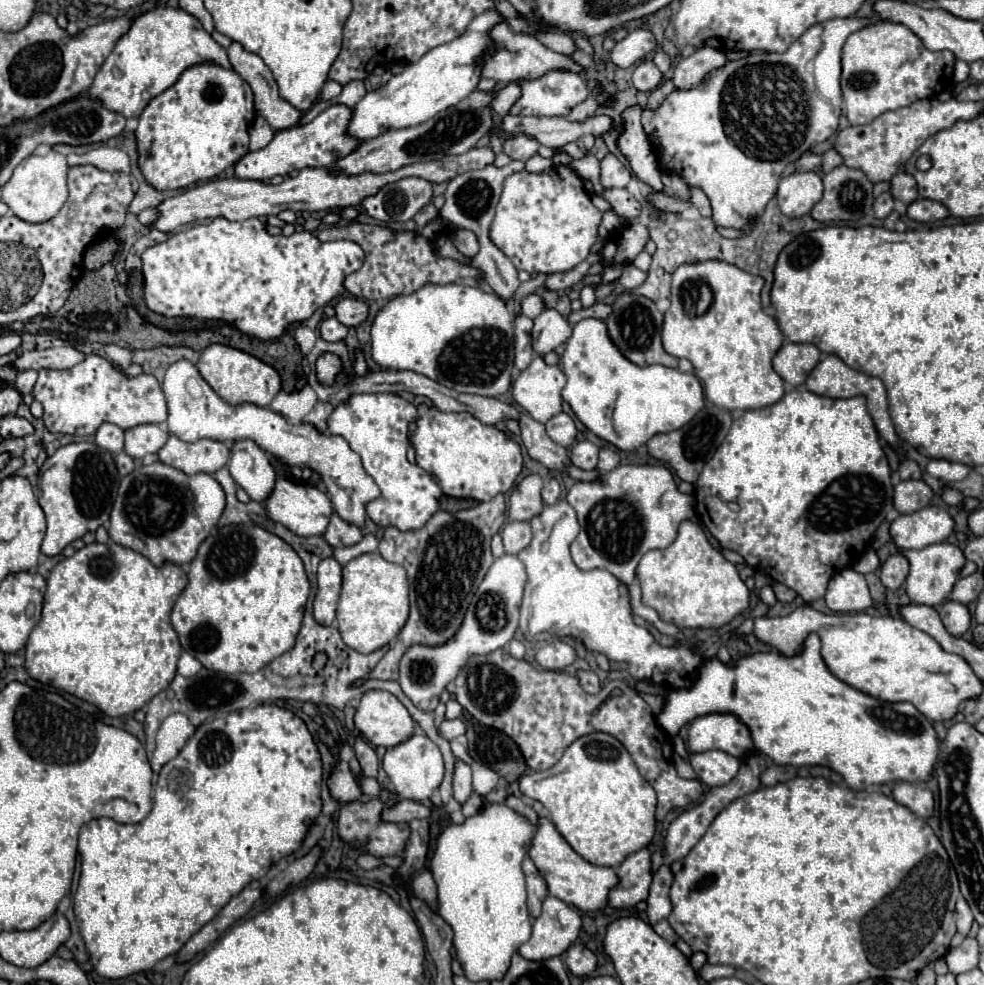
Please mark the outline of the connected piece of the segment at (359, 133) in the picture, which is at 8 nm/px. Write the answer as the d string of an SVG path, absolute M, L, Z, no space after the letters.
M489 9L477 15L463 35L453 41L439 45L425 53L417 63L405 67L401 75L393 75L387 85L377 91L367 93L355 107L349 123L349 135L357 139L373 139L389 129L405 129L419 125L439 111L445 111L451 105L457 105L471 91L477 89L483 71L483 57L489 49L495 49L495 43L489 31L501 23L505 17L497 9Z

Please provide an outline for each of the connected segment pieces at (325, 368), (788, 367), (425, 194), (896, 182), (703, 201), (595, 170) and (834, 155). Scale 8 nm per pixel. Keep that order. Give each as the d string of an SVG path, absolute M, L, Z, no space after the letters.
M325 353L317 359L317 377L321 383L325 385L331 385L337 377L339 371L343 371L343 365L341 365L341 359L337 355L331 355L331 353Z
M787 341L773 359L773 369L791 387L803 385L809 371L821 361L821 351L813 343Z
M405 177L401 181L389 183L377 195L363 201L365 211L379 221L409 221L413 215L425 207L433 197L433 187L429 181L419 177Z
M899 171L899 173L891 179L891 193L893 193L895 199L903 201L905 205L913 203L913 201L919 197L919 193L917 193L917 183L915 183L913 175L909 175L909 173L905 173L905 171Z
M689 187L689 193L691 193L691 203L699 209L699 213L705 217L711 217L711 203L709 203L707 195L697 187Z
M585 153L581 159L573 159L569 167L577 171L577 175L583 180L590 180L594 191L600 195L603 192L603 186L600 183L600 161L593 153Z
M829 149L829 151L823 155L823 163L821 163L821 169L823 169L823 173L829 173L829 171L833 171L835 167L839 167L841 163L843 163L841 155L839 155L835 149Z

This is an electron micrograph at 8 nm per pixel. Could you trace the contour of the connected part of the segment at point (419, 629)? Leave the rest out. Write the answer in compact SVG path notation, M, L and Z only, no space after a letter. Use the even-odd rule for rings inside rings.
M497 495L487 503L479 503L471 509L457 513L437 511L425 527L417 531L399 531L397 527L387 527L383 539L379 541L379 553L401 567L407 569L411 583L411 615L401 629L395 647L379 661L379 665L369 675L371 679L397 679L399 659L411 645L441 645L463 623L463 615L475 595L479 583L483 581L487 569L495 561L491 555L491 537L499 533L505 523L505 495Z

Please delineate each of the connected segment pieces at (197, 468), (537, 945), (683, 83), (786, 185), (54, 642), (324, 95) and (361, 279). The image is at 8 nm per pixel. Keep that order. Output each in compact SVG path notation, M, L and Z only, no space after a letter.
M169 435L163 449L157 453L159 461L171 465L187 475L193 473L215 473L229 461L229 447L221 441L201 439L197 443L181 441Z
M557 897L543 901L543 913L533 923L533 933L527 943L519 947L519 955L533 961L545 961L567 951L579 937L581 917Z
M711 47L697 49L691 57L679 61L679 65L675 67L673 85L675 85L675 89L697 87L697 83L703 83L703 79L707 77L709 71L719 69L725 63L727 63L727 57L723 51L711 49Z
M791 173L781 177L777 189L779 209L791 217L807 215L823 195L823 181L817 173Z
M91 543L91 545L85 545L83 549L79 549L73 557L65 559L65 561L59 561L49 579L47 579L47 593L45 593L45 605L43 605L43 613L41 613L41 621L37 623L37 627L31 631L29 635L29 641L27 641L27 647L25 647L25 663L24 667L27 669L27 673L41 681L41 683L49 683L57 689L63 689L87 703L93 703L95 707L99 707L105 715L109 717L121 717L121 715L127 715L127 713L133 713L137 709L141 709L145 703L149 703L157 693L161 693L175 677L175 665L177 665L177 659L181 655L181 645L179 645L179 639L177 639L177 633L171 625L171 609L177 601L177 597L181 595L181 591L185 589L187 585L187 575L183 573L183 569L179 565L173 565L173 563L167 563L163 567L155 567L147 557L143 557L141 553L129 549L129 547L123 547L123 545L117 545L117 543Z
M327 81L327 83L325 83L325 87L323 87L323 91L321 91L321 95L319 95L319 101L337 97L337 95L341 93L341 89L343 89L343 87L341 87L337 81Z
M353 223L349 227L329 227L323 229L317 235L321 241L325 237L329 239L349 239L355 241L357 245L363 247L365 251L365 265L363 269L351 273L345 279L345 289L359 297L359 299L391 299L397 295L409 295L417 289L421 289L425 283L453 283L459 277L479 277L481 271L473 269L469 265L463 265L453 259L441 259L433 253L429 239L423 235L417 235L413 231L401 231L393 233L387 227L379 225L363 225L363 223Z

